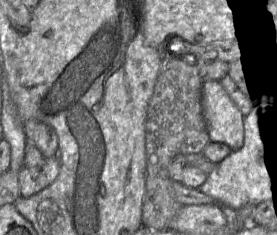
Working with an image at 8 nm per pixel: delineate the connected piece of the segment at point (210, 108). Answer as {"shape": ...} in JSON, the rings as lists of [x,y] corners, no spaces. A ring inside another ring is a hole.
{"shape":[[[207,81],[203,85],[203,114],[211,142],[224,143],[232,150],[243,147],[246,132],[245,116],[219,81]]]}

